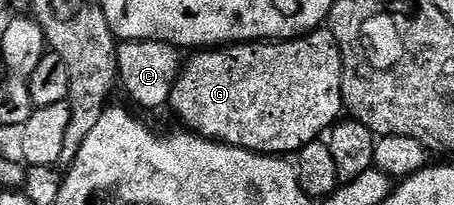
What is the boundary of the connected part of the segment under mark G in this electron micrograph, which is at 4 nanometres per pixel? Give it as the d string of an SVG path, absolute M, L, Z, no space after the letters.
M317 30L301 36L295 40L278 40L275 42L249 42L246 44L233 44L221 46L215 50L200 50L195 53L192 61L185 63L180 69L180 77L172 91L170 108L176 111L183 127L205 140L214 140L218 144L229 144L235 148L244 148L247 152L263 152L265 154L288 154L284 152L299 153L306 145L319 141L341 119L345 111L344 95L342 94L342 78L344 77L344 63L340 57L340 47L336 45L334 34L330 30Z

